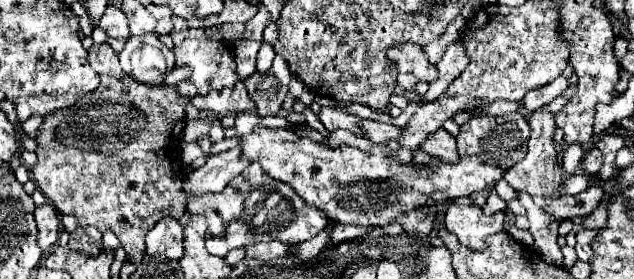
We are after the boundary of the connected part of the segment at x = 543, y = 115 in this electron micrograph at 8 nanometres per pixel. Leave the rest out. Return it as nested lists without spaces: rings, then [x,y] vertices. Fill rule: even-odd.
[[[539,107],[529,117],[529,125],[531,125],[531,131],[533,131],[531,137],[529,137],[529,151],[527,151],[525,159],[521,159],[517,165],[513,165],[507,171],[505,181],[517,191],[517,195],[527,193],[527,195],[537,195],[537,197],[553,197],[553,195],[559,193],[561,183],[563,183],[563,169],[561,169],[561,163],[557,159],[555,145],[553,145],[555,115],[551,111]]]

